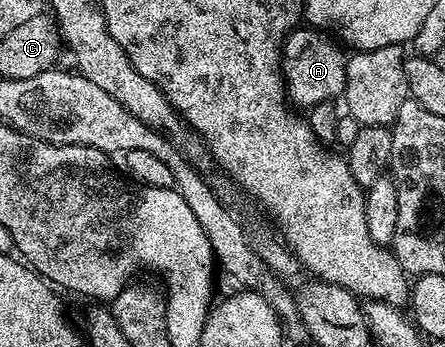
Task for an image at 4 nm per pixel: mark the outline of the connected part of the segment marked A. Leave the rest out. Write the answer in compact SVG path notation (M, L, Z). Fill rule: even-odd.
M295 27L287 35L286 43L282 46L282 75L286 79L289 100L295 106L309 107L341 98L346 91L346 62L348 60L347 54L345 52L342 54L343 46L317 28L302 28Z

